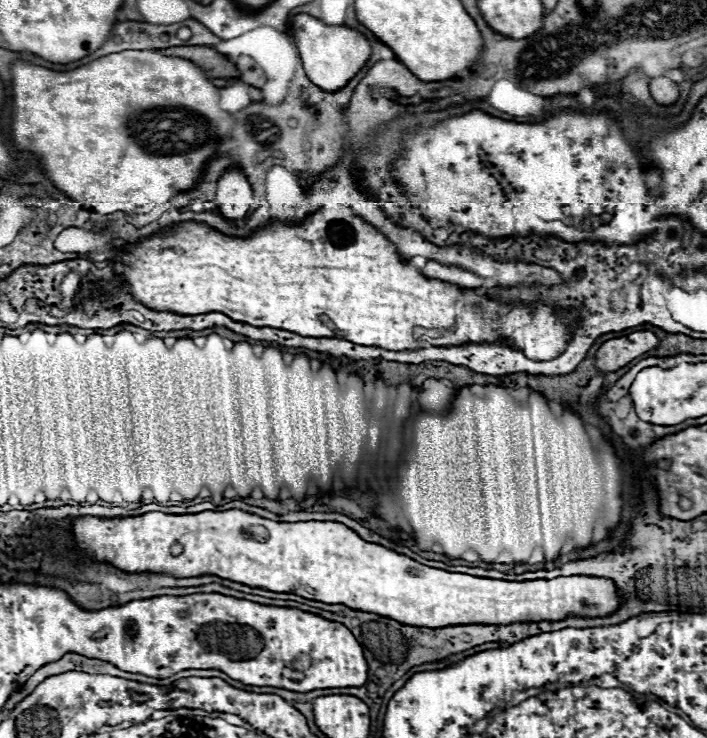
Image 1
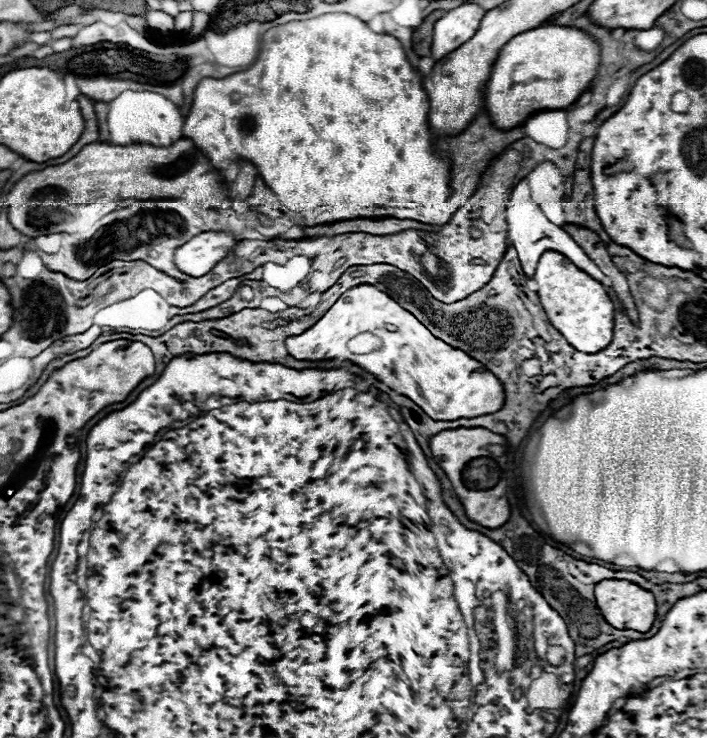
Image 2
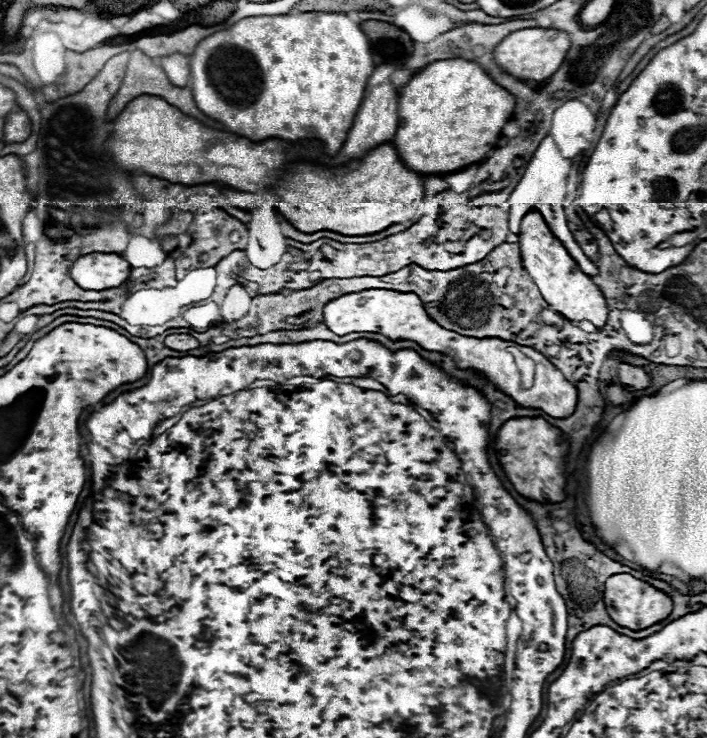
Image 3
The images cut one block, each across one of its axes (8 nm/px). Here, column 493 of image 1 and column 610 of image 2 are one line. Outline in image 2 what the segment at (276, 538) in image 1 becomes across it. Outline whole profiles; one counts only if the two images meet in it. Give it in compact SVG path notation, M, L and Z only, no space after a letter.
M602 580L594 586L602 616L618 630L648 632L656 618L654 596L630 580Z

